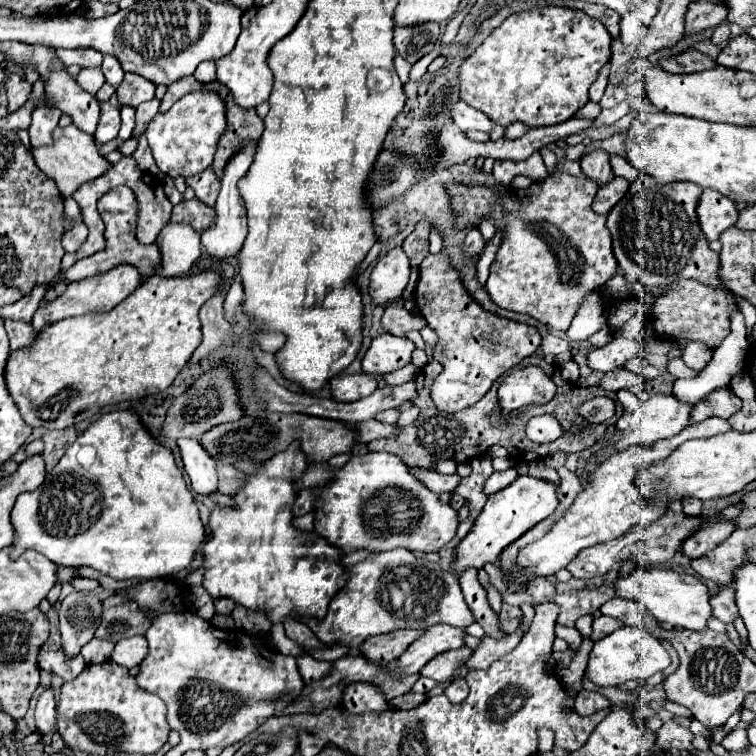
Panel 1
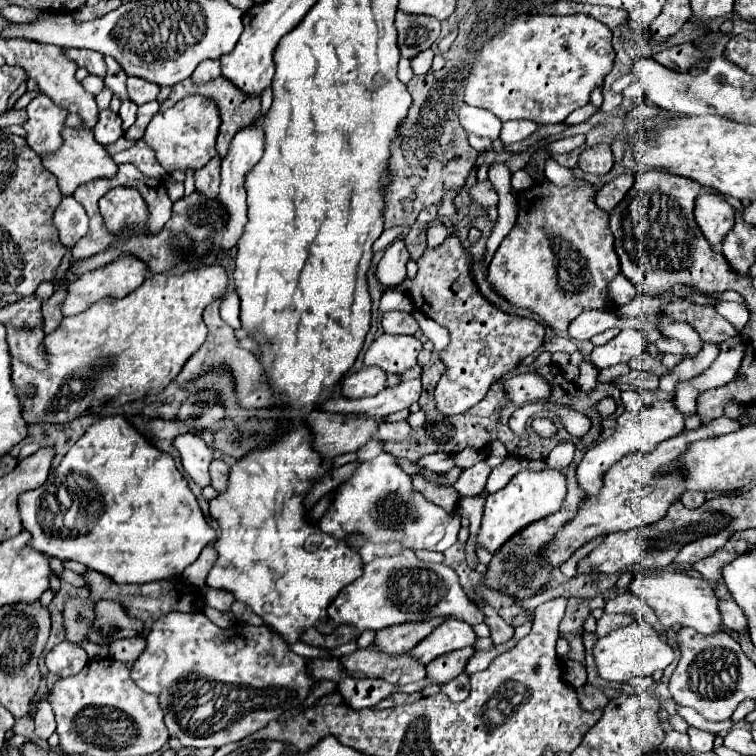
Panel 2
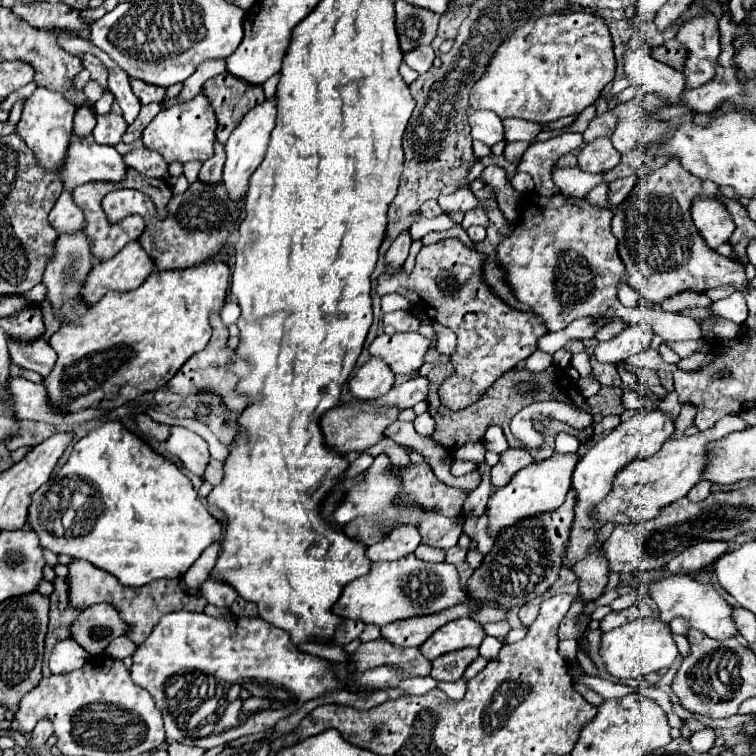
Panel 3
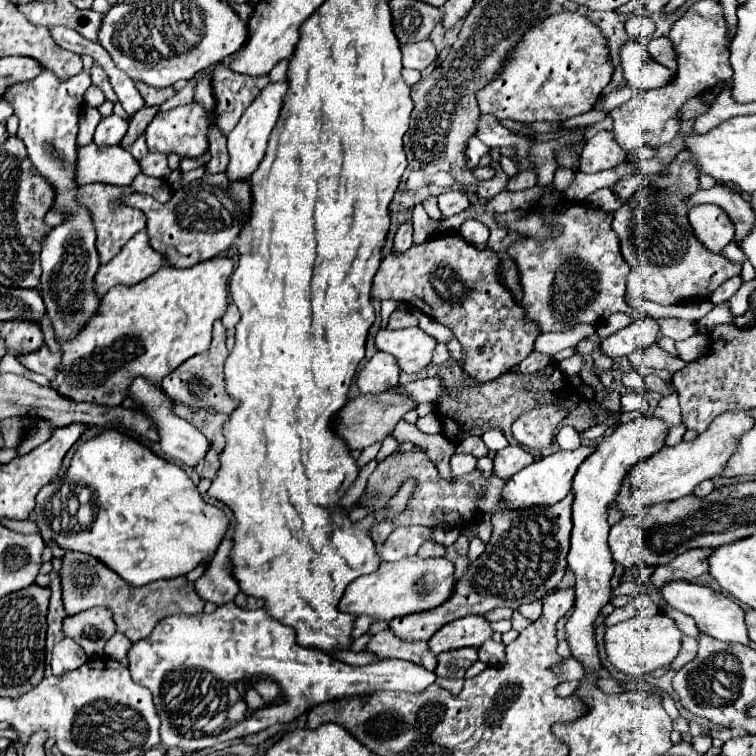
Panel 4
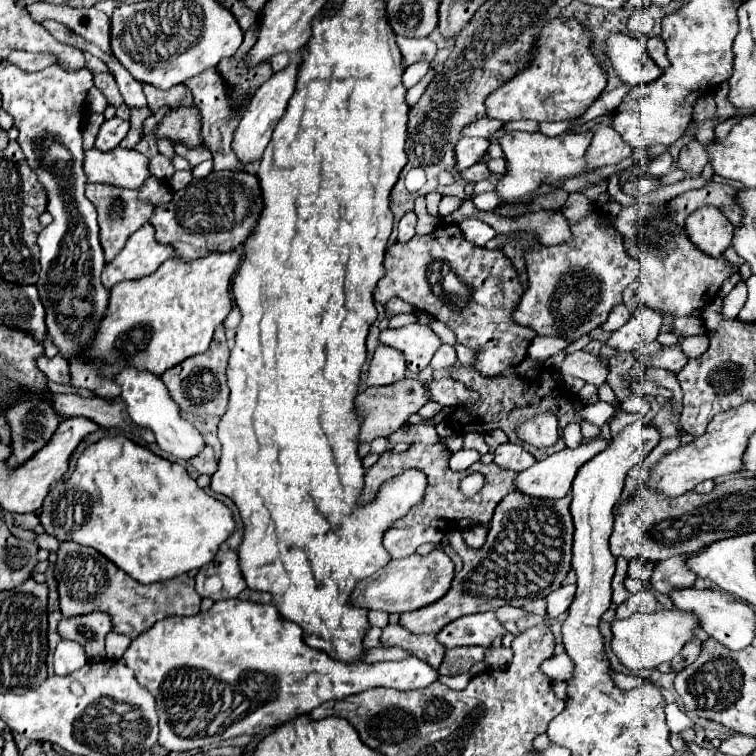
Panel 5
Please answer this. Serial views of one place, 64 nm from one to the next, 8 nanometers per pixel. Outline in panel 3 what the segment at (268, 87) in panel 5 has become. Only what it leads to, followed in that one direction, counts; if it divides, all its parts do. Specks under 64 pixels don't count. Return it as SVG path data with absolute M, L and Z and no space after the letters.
M276 98L266 100L264 104L256 106L256 110L250 110L244 116L244 122L240 122L240 126L230 134L230 138L226 142L226 164L224 164L222 182L226 186L228 196L238 204L244 202L246 190L248 190L248 178L266 154L268 138L270 138L270 132L272 132L272 126L274 126L274 116L276 116Z

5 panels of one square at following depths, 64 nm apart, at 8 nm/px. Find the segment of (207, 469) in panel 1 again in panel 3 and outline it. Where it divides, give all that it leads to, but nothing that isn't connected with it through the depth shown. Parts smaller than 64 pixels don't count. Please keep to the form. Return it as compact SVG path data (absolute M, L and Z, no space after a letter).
M172 426L172 434L166 442L166 448L170 454L176 454L184 468L188 468L196 476L204 476L204 470L208 466L210 454L208 454L208 444L204 438L198 434L182 428L182 426Z

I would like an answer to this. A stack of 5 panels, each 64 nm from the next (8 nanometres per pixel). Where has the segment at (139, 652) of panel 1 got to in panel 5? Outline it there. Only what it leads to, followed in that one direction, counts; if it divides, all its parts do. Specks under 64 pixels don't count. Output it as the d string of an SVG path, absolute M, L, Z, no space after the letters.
M118 632L108 634L108 638L106 638L106 656L108 656L108 658L114 658L114 660L122 658L130 642L132 642L132 640L124 638L124 636L118 634Z

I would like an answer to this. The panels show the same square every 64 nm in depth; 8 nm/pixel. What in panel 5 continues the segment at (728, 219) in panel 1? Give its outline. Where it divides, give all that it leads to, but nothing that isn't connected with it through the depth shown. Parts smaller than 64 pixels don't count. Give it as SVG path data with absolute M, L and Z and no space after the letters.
M704 206L686 218L686 230L692 238L692 244L700 246L700 250L716 258L722 256L722 252L732 244L734 226L720 208Z

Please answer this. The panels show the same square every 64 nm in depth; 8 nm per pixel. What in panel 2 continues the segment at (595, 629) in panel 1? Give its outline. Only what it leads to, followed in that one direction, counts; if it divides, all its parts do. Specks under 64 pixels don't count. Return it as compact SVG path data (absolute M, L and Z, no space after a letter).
M602 614L602 618L596 622L596 636L602 638L606 634L610 634L616 628L628 626L630 622L634 622L634 618L630 614Z

